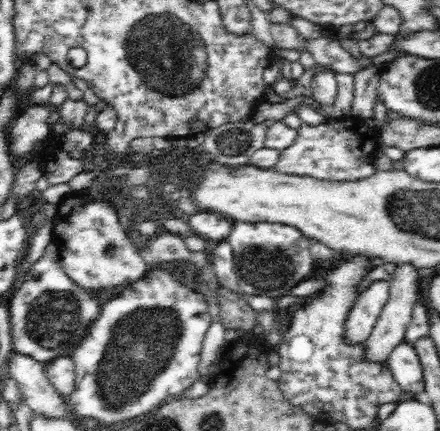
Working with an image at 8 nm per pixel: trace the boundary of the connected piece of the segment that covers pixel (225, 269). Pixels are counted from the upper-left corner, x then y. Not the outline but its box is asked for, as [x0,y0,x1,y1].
[209,240,240,293]

